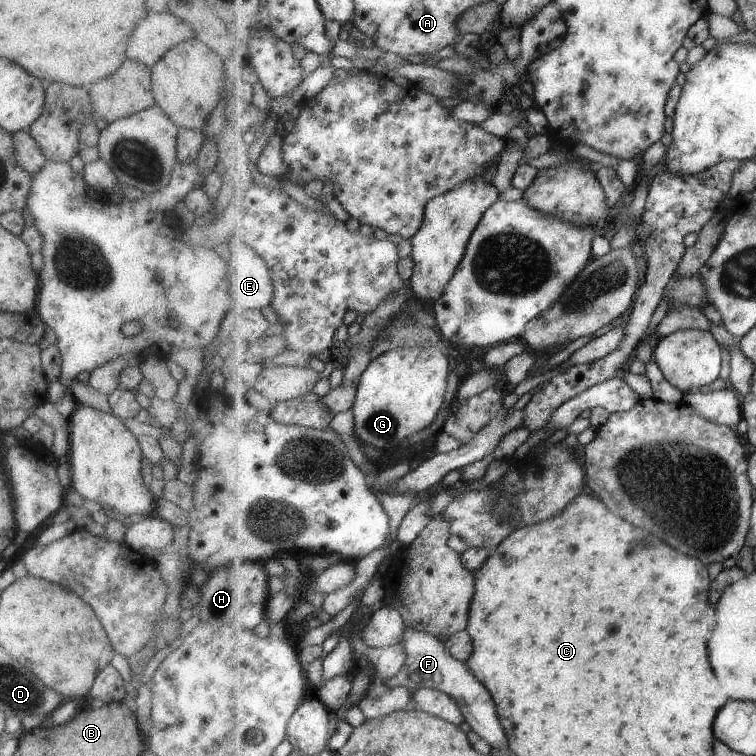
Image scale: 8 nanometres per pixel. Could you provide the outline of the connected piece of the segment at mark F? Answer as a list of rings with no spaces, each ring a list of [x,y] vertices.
[[[405,628],[403,636],[403,646],[407,650],[407,662],[401,672],[393,678],[392,683],[403,685],[410,689],[427,687],[429,689],[440,690],[449,693],[459,704],[464,712],[466,721],[471,729],[479,733],[495,750],[507,750],[510,748],[508,733],[501,724],[497,704],[491,698],[489,689],[469,670],[466,662],[457,660],[447,650],[444,642],[437,639],[429,632],[421,632],[415,628]]]

